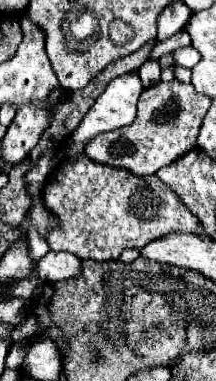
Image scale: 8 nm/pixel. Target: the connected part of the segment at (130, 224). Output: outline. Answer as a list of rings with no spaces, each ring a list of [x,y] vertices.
[[[84,153],[78,157],[64,159],[50,175],[42,189],[44,205],[50,215],[58,219],[58,225],[52,227],[46,235],[46,241],[52,251],[70,251],[80,259],[92,261],[112,261],[122,255],[124,249],[142,249],[150,241],[168,235],[170,231],[196,231],[200,227],[198,219],[186,209],[178,195],[164,185],[156,175],[138,177],[126,169],[114,169],[102,163],[92,161]]]

